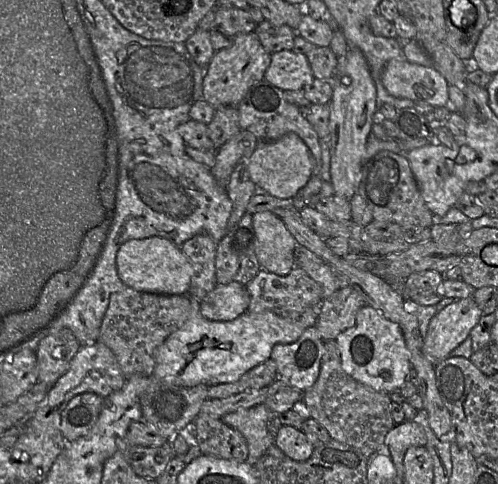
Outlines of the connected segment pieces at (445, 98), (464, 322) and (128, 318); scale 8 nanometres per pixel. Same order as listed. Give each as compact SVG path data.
M392 59L384 67L381 83L393 97L424 101L437 107L448 107L450 85L433 67Z
M473 296L456 299L438 311L430 321L423 340L425 353L435 364L450 356L478 324L482 311Z
M126 287L111 295L98 341L112 350L126 378L150 374L158 348L187 321L192 305L187 295L162 295Z

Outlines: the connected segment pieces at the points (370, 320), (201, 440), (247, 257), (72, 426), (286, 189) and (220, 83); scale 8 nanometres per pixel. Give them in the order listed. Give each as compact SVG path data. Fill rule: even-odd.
M369 305L359 310L355 325L340 333L335 342L343 370L376 391L388 394L398 391L412 369L411 354L400 326Z
M198 415L192 423L197 445L204 455L246 462L248 447L243 435L221 419Z
M246 213L239 223L217 241L215 258L218 284L246 284L262 269L255 252L252 214Z
M91 392L75 395L61 413L60 430L66 442L86 436L96 424L104 398Z
M295 133L259 144L246 162L251 180L260 192L281 199L293 198L314 175L314 157L305 142Z
M254 31L233 39L232 44L216 51L205 68L202 82L202 100L215 109L222 106L237 106L255 84L264 80L265 72L271 61Z

